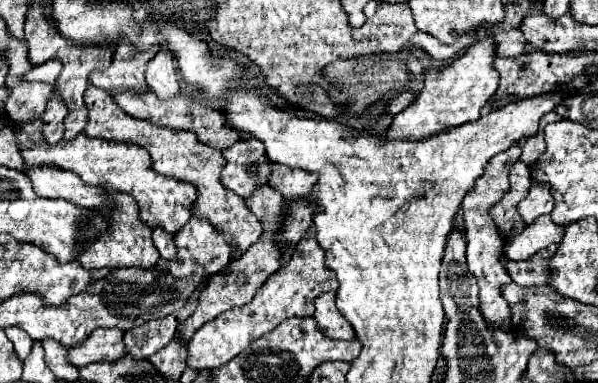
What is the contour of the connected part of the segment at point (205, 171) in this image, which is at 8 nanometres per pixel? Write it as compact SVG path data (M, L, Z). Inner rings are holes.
M88 86L86 94L84 94L84 102L88 106L86 134L90 138L132 142L132 144L148 150L148 154L152 156L152 168L158 174L164 174L174 180L188 182L188 184L196 186L196 200L192 204L192 216L208 220L222 234L222 238L226 242L230 242L232 260L240 258L242 252L246 252L258 240L258 236L260 236L258 218L254 218L254 214L250 214L250 210L242 198L238 198L236 194L230 194L230 190L226 190L220 184L220 170L224 166L224 156L220 150L198 142L198 138L194 138L194 134L190 134L186 130L170 130L164 126L154 126L150 122L130 118L124 110L118 110L118 104L114 102L114 98L110 94L106 94L104 90L98 90L96 86Z

